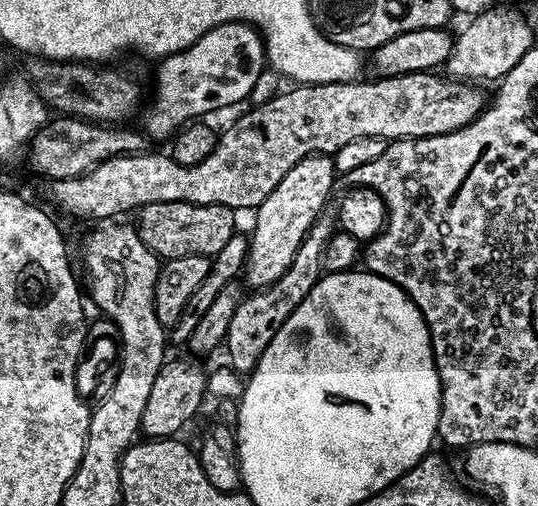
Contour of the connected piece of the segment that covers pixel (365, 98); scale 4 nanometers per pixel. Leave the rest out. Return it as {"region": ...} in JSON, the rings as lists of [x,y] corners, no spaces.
{"region":[[[430,71],[407,72],[404,76],[385,76],[382,78],[374,78],[375,80],[369,81],[368,84],[366,84],[366,82],[363,81],[363,78],[356,78],[350,82],[340,82],[337,84],[300,84],[298,86],[291,86],[291,89],[289,89],[288,92],[283,92],[280,94],[280,96],[275,96],[272,98],[272,100],[267,100],[264,102],[264,104],[259,104],[256,106],[256,108],[249,109],[248,112],[244,114],[244,116],[237,117],[236,120],[233,121],[232,124],[229,125],[228,128],[224,130],[224,132],[220,131],[218,133],[215,142],[215,149],[213,150],[213,154],[209,154],[209,158],[205,158],[205,162],[197,162],[193,166],[181,166],[169,154],[163,153],[162,156],[161,153],[154,152],[154,150],[137,152],[133,156],[114,156],[113,158],[109,158],[105,162],[101,162],[98,166],[96,166],[96,168],[94,168],[93,170],[89,170],[86,174],[84,174],[84,176],[78,176],[77,178],[65,178],[64,180],[50,181],[49,187],[51,187],[51,200],[53,203],[56,204],[57,207],[60,208],[61,211],[68,212],[68,214],[71,216],[88,216],[88,218],[91,220],[99,220],[95,222],[107,222],[110,221],[112,218],[122,217],[119,216],[122,214],[122,212],[132,211],[131,213],[134,213],[136,210],[145,207],[145,205],[147,204],[156,204],[157,202],[193,202],[194,204],[220,204],[221,206],[227,206],[234,210],[241,210],[241,208],[248,208],[248,210],[254,210],[258,208],[260,202],[262,202],[262,200],[264,200],[267,197],[267,195],[269,195],[270,192],[272,192],[272,190],[275,189],[275,187],[277,186],[277,182],[281,182],[281,178],[285,178],[285,174],[289,174],[289,170],[293,170],[293,166],[297,166],[297,162],[301,162],[306,158],[306,156],[317,156],[320,154],[334,154],[337,150],[341,150],[341,146],[345,146],[347,143],[353,142],[353,138],[361,138],[362,136],[380,136],[381,139],[390,142],[393,140],[406,140],[408,138],[414,138],[416,136],[444,136],[446,132],[452,132],[453,130],[457,130],[458,128],[465,127],[466,124],[472,124],[472,122],[477,119],[480,112],[482,112],[485,107],[485,96],[483,100],[483,92],[481,89],[479,89],[482,87],[476,86],[474,83],[471,82],[464,82],[458,78],[448,78],[446,75],[443,75],[444,77],[435,76],[435,75],[439,74],[432,74]]]}

